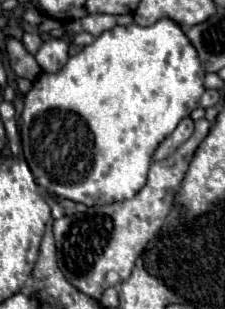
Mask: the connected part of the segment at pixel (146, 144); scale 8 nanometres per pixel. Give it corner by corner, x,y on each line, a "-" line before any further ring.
163,18
153,26
115,26
97,36
93,44
71,56
57,74
43,72
25,96
21,140
25,160
37,184
61,198
87,206
133,198
147,180
151,156
157,146
199,106
199,98
205,92
203,78
205,72
197,50
193,50
181,26
171,18

